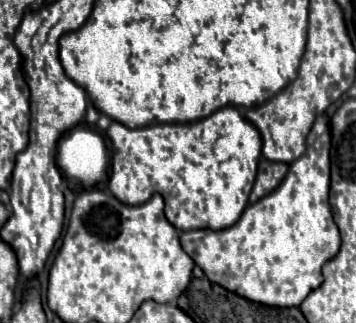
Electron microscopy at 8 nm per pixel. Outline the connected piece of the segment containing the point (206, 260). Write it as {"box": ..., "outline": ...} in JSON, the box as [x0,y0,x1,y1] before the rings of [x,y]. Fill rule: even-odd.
{"box":[180,115,340,307],"outline":[[[320,115],[312,125],[312,131],[306,137],[306,151],[300,159],[296,159],[280,187],[268,193],[264,199],[248,205],[242,217],[228,229],[210,231],[182,231],[180,245],[192,257],[192,261],[204,271],[212,283],[220,283],[228,287],[228,291],[236,291],[236,295],[270,305],[270,307],[300,307],[300,303],[308,297],[310,291],[322,285],[322,265],[336,255],[340,249],[340,233],[332,219],[332,211],[328,205],[328,189],[330,189],[330,127],[328,119]]]}

